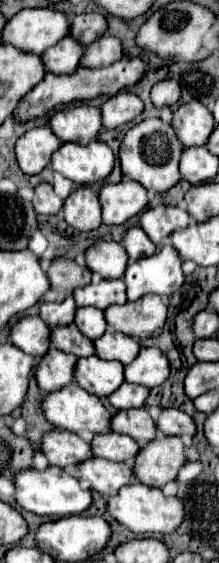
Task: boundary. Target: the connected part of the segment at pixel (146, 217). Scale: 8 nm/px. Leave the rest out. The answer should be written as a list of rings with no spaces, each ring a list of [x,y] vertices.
[[[157,205],[151,209],[145,209],[139,215],[139,227],[153,239],[153,243],[161,241],[175,229],[183,229],[189,225],[189,215],[181,207],[171,207],[171,205]]]

